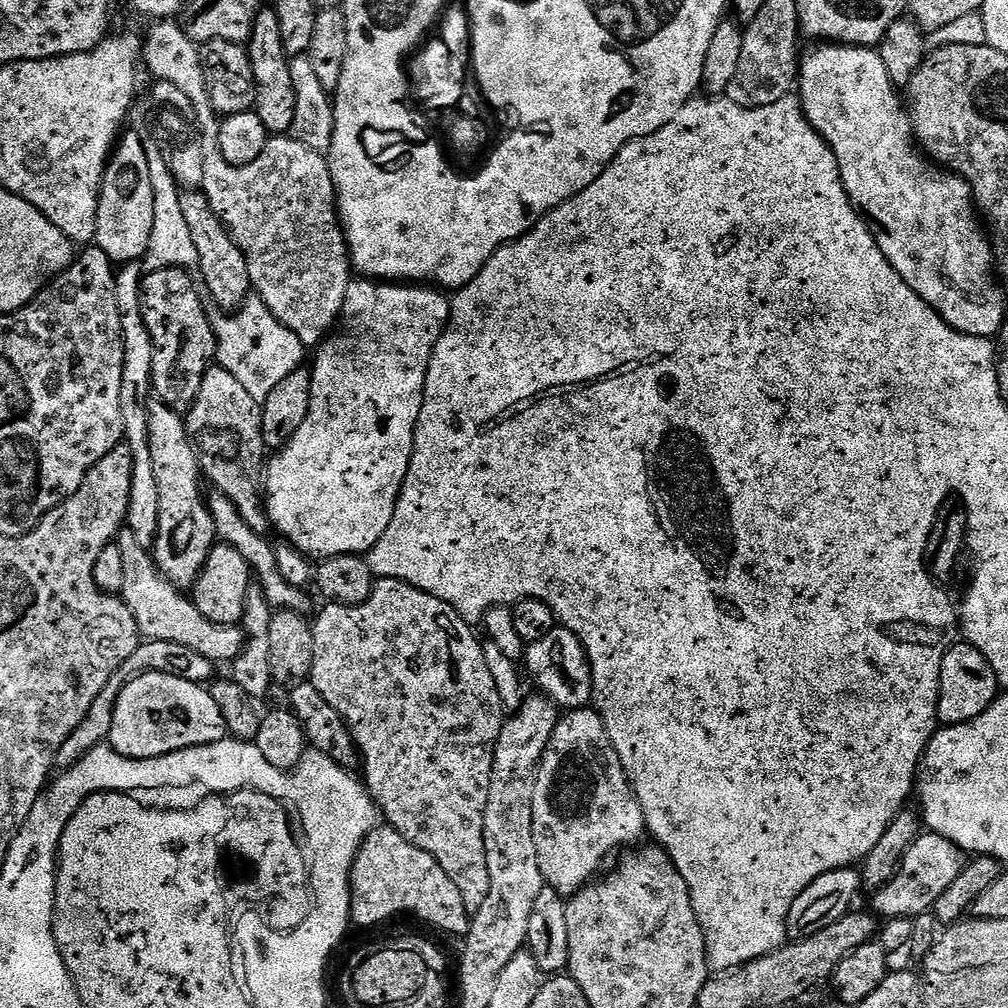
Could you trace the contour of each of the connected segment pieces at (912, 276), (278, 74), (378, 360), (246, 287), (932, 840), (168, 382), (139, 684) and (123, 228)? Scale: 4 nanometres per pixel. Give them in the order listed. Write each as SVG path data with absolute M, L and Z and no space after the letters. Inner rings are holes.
M816 46L813 48L816 49L805 60L803 57L798 64L800 106L803 109L805 119L808 120L809 127L831 148L834 158L838 162L838 170L848 195L848 201L871 224L872 236L875 238L879 250L897 275L903 278L906 286L910 286L910 290L916 292L955 332L981 338L999 337L1001 328L1005 327L1006 324L1006 320L1004 320L1004 296L1000 293L999 286L1001 287L1001 285L994 275L995 260L992 256L991 244L988 241L987 233L979 224L972 203L972 188L960 176L945 174L938 170L935 163L929 162L918 151L912 134L912 122L908 118L907 111L902 107L901 97L900 100L896 97L897 87L890 82L879 51L859 46Z
M261 7L252 27L252 38L247 41L246 47L253 70L253 80L256 83L254 110L269 134L288 134L294 120L295 90L292 86L290 60L284 53L278 30L275 7Z
M356 278L349 283L344 299L342 323L335 334L329 335L319 345L320 353L316 356L316 365L311 365L310 368L312 389L310 390L310 408L306 414L306 422L302 422L302 426L298 426L298 430L288 439L288 443L273 455L276 457L273 460L271 457L267 461L262 473L262 495L264 510L268 514L268 523L273 529L277 528L288 539L285 541L301 556L319 562L330 560L335 556L367 554L372 551L378 538L382 538L382 534L386 534L386 526L390 526L390 518L394 518L396 499L400 497L402 482L406 478L410 466L412 443L416 433L418 414L422 410L424 401L424 383L430 366L430 358L434 354L434 346L440 340L451 312L452 305L449 297L432 286L397 286L392 282L377 282L367 278Z
M185 191L179 197L179 202L181 217L185 218L189 247L196 254L198 270L213 302L220 308L219 311L237 311L251 293L249 268L240 248L233 243L232 237L212 212L203 191Z
M925 831L906 850L894 878L875 889L871 911L885 921L915 918L924 912L931 912L938 897L958 879L958 874L962 874L965 863L966 853L958 845L936 832Z
M181 267L163 268L158 272L148 272L140 282L140 314L144 326L152 336L152 384L151 391L157 392L159 399L168 406L187 397L190 386L195 385L201 376L208 373L215 355L214 334L210 324L204 318L204 310L196 296L191 280L181 271Z
M153 672L142 674L126 685L122 694L118 694L110 719L112 725L107 743L112 751L128 756L131 760L158 758L183 748L206 746L225 739L226 736L222 712L218 710L216 698L207 687L197 686L185 680L174 680L166 674Z
M139 131L127 132L119 137L102 174L93 240L95 247L100 248L108 260L116 266L141 261L147 255L150 231L153 230L154 222L154 188L150 182L150 166L146 166L146 150L142 150Z

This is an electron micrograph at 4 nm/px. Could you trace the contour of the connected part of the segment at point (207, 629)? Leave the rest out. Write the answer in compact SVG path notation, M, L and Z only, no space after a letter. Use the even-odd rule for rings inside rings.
M121 529L116 539L117 546L120 560L118 594L145 639L185 646L206 658L210 664L228 664L240 656L246 639L241 627L210 623L202 617L189 597L159 576L151 553L141 546L133 531Z

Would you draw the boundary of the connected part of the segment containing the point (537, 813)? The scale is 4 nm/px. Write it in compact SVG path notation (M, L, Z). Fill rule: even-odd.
M591 707L569 711L561 715L560 721L556 723L536 773L532 829L534 846L538 850L538 866L544 875L545 885L565 898L574 895L585 884L595 881L601 871L599 868L611 852L619 853L629 846L639 845L643 841L640 839L646 836L642 806L628 785L618 754L612 749L604 729L604 719Z

